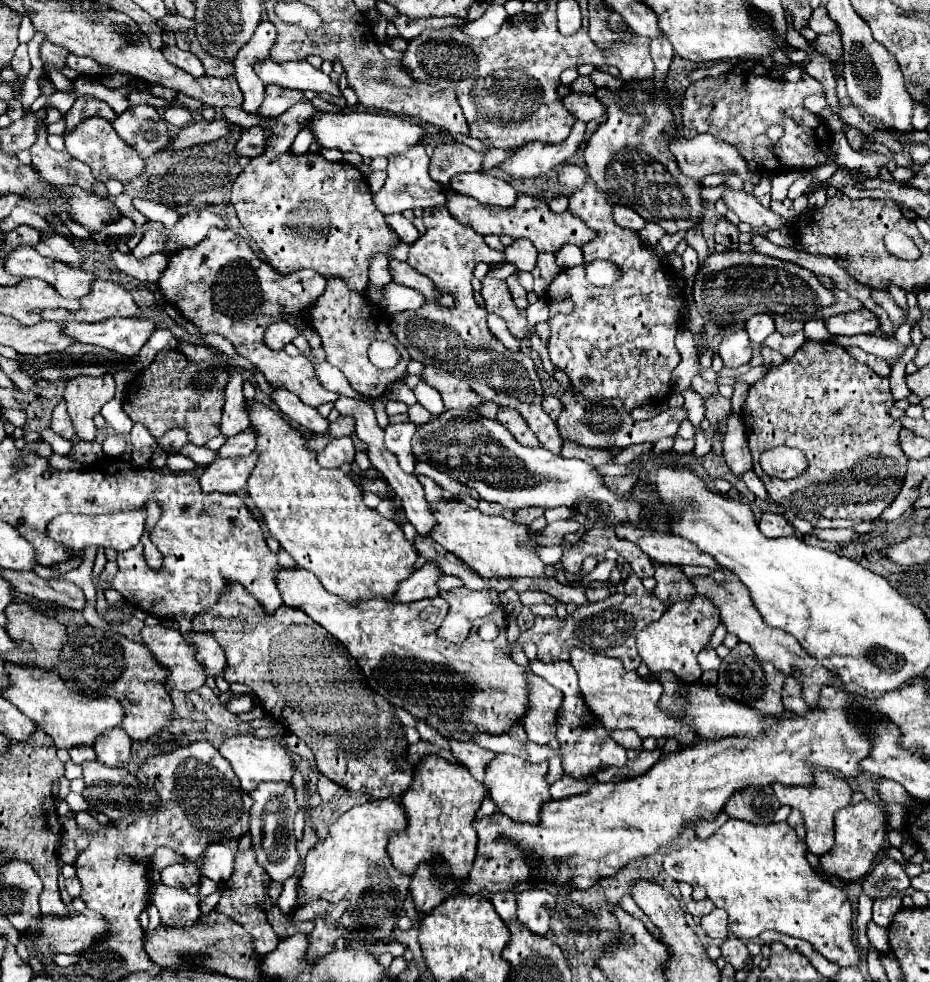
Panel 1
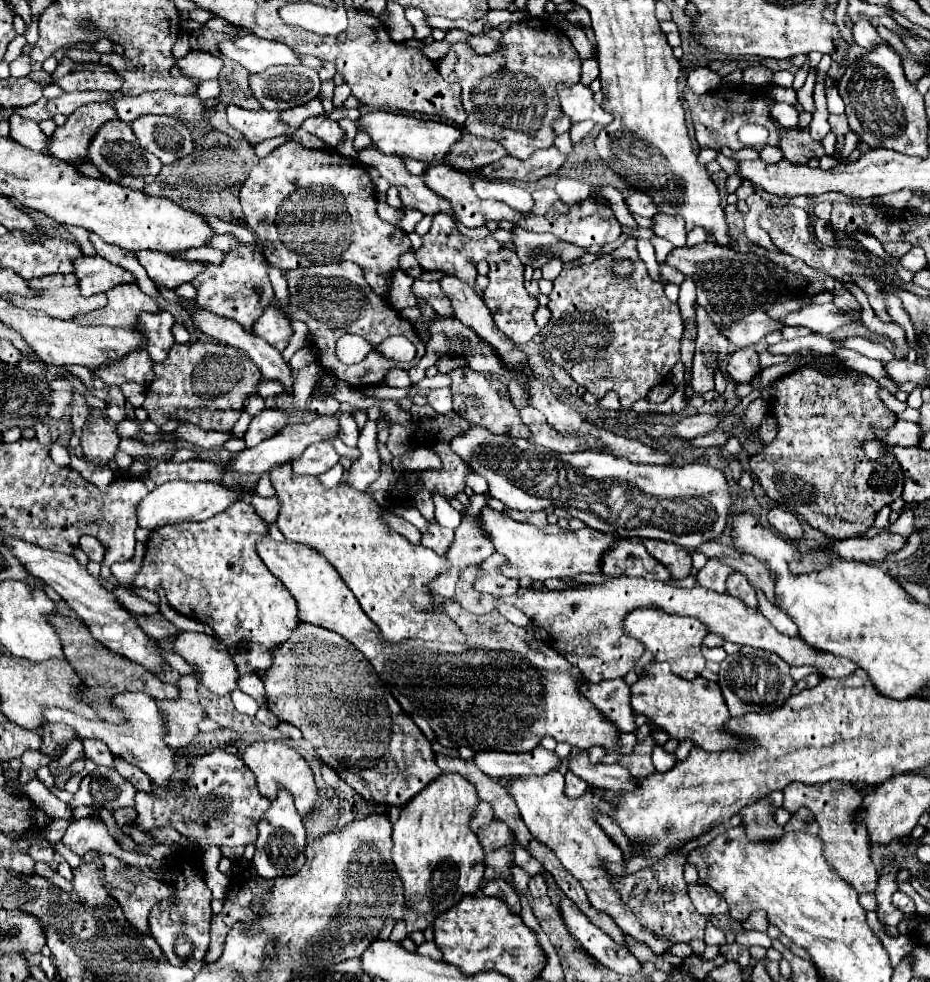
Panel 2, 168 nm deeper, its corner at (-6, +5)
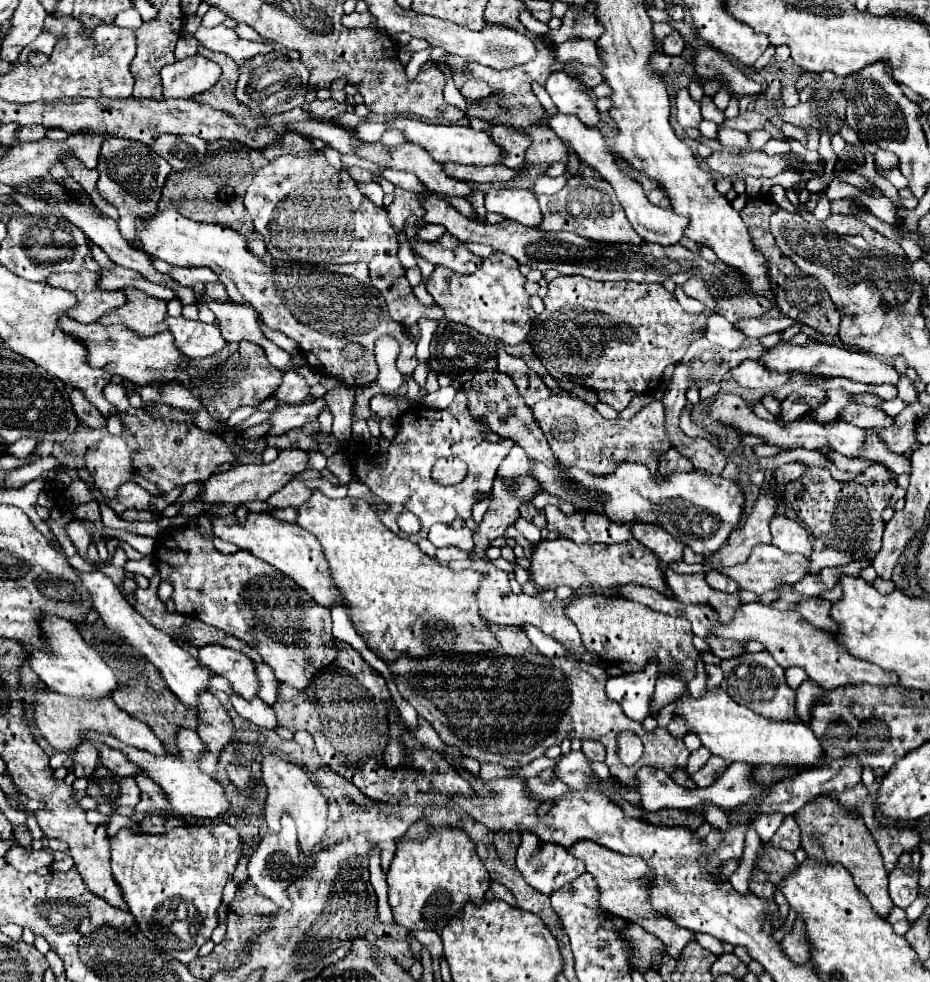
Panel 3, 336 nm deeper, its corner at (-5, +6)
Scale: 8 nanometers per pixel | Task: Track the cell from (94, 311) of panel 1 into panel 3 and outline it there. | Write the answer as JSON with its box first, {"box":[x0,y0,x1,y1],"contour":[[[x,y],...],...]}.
{"box":[100,288,166,336],"contour":[[[126,288],[122,292],[126,296],[126,304],[110,310],[100,320],[102,324],[124,324],[142,336],[154,336],[166,330],[166,302],[150,298],[148,294],[134,288]]]}

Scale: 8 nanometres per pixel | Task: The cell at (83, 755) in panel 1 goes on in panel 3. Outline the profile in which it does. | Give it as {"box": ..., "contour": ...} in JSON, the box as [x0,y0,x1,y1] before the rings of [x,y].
{"box":[100,746,142,778],"contour":[[[100,746],[100,764],[104,764],[110,772],[114,772],[116,776],[120,778],[126,778],[126,776],[138,776],[142,774],[142,770],[138,766],[134,766],[122,752],[118,750],[112,750],[108,746]]]}

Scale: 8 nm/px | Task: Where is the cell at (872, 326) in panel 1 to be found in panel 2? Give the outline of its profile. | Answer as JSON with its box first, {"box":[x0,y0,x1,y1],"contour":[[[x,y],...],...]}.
{"box":[779,303,861,335],"contour":[[[825,303],[825,305],[809,305],[799,311],[793,311],[787,317],[779,319],[779,323],[789,327],[807,327],[813,333],[829,335],[843,325],[855,323],[855,319],[859,317],[861,317],[861,311],[843,313],[833,303]]]}

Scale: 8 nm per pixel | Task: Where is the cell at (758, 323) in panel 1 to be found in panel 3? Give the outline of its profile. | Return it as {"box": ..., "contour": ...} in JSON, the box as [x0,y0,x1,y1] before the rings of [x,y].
{"box":[706,314,746,350],"contour":[[[708,314],[706,316],[706,338],[712,344],[718,344],[726,350],[738,350],[744,344],[746,334],[738,330],[734,324],[726,322],[726,318],[722,318],[720,314]]]}

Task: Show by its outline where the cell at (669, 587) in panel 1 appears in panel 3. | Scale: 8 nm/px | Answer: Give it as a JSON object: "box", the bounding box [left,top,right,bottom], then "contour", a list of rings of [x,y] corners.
{"box":[632,524,684,562],"contour":[[[632,524],[632,534],[638,542],[642,542],[646,548],[650,548],[660,562],[680,562],[684,544],[678,542],[674,536],[670,536],[662,526],[658,524]]]}

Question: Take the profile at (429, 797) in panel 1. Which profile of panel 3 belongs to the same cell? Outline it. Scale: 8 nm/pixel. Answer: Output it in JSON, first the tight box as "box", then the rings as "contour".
{"box":[388,826,490,930],"contour":[[[428,826],[426,838],[408,838],[396,842],[396,856],[388,870],[388,898],[394,918],[404,928],[436,930],[468,902],[482,904],[490,886],[490,874],[476,852],[468,832],[456,826]]]}

